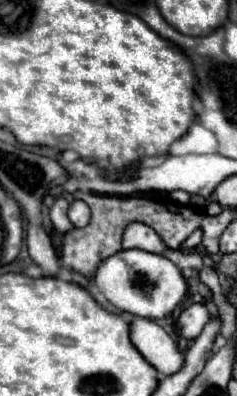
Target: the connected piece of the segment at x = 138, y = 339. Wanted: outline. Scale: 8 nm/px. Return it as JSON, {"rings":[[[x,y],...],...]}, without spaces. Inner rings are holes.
{"rings":[[[130,318],[130,340],[134,348],[158,372],[170,376],[184,364],[184,352],[174,344],[174,338],[154,320]]]}

